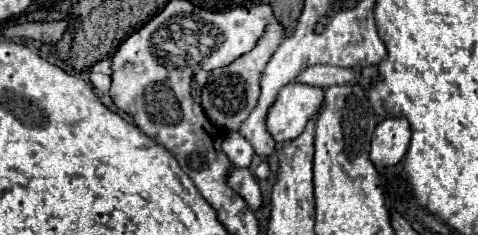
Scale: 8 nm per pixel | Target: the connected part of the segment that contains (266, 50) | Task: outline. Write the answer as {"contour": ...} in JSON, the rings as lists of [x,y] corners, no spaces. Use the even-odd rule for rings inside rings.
{"contour":[[[273,20],[269,22],[269,28],[265,28],[261,40],[257,40],[253,50],[249,50],[245,56],[239,56],[233,64],[227,64],[225,68],[217,68],[209,74],[207,86],[203,86],[201,90],[201,106],[215,126],[221,126],[225,130],[237,130],[241,122],[249,116],[249,112],[253,112],[261,92],[259,90],[261,72],[269,62],[269,58],[273,56],[273,52],[277,50],[277,46],[283,42],[283,38],[285,38],[283,26],[277,20]]]}

